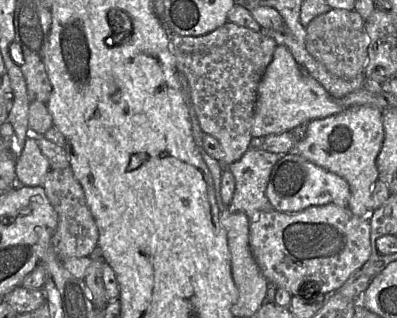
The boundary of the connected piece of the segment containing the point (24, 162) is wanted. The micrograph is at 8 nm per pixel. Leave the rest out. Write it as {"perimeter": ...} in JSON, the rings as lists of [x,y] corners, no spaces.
{"perimeter":[[[30,134],[16,161],[17,183],[24,186],[42,186],[51,170],[49,160],[41,152],[37,136]]]}

